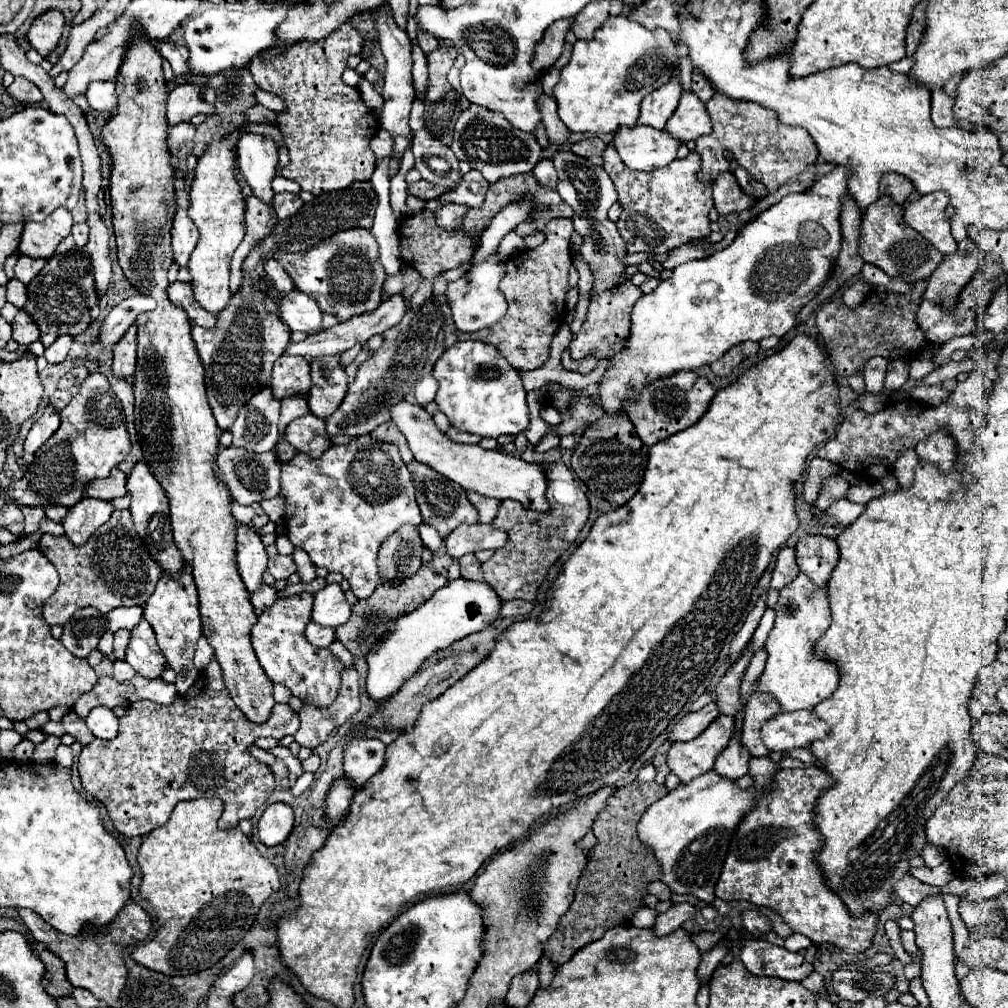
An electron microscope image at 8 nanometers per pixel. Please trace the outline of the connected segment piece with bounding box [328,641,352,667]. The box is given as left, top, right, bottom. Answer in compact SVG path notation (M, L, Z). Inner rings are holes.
M334 641L328 649L332 651L332 655L334 655L334 657L338 657L340 661L344 661L344 665L346 665L346 667L350 667L350 665L352 665L352 655L348 653L348 649L346 649L346 647L342 647L342 643L340 643L340 641Z

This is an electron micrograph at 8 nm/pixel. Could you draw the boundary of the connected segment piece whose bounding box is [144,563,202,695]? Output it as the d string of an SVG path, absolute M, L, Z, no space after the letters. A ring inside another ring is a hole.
M184 563L184 569L180 573L180 579L172 579L170 573L162 573L154 593L148 597L144 603L144 619L152 625L158 645L168 659L168 667L176 671L176 689L180 695L184 695L194 681L198 679L198 669L192 663L194 657L194 647L196 641L202 635L202 623L200 623L200 613L198 613L198 593L192 577L192 567Z

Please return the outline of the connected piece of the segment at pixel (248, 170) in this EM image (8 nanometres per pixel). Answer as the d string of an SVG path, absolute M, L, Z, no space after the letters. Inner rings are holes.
M244 133L240 143L238 143L238 167L240 173L244 175L246 183L254 189L254 195L258 199L262 199L264 203L272 203L274 191L270 187L274 175L276 175L276 165L278 165L278 145L264 135L256 135L256 133Z

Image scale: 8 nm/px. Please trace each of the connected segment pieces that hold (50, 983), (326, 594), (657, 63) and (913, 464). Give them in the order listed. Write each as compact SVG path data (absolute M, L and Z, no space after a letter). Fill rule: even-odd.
M44 951L40 953L40 961L44 961L48 973L44 977L44 989L52 995L52 997L70 997L74 987L72 983L66 979L66 969L64 969L64 961L60 957L56 957L52 951Z
M330 583L316 593L312 621L316 621L318 625L335 628L345 624L350 616L351 605L338 583Z
M626 15L610 17L592 41L574 43L572 59L554 87L558 115L574 133L614 133L618 127L634 127L640 101L668 83L678 63L676 43L664 29L650 31Z
M908 449L908 453L904 453L904 457L900 457L900 461L896 461L894 475L896 475L896 479L898 479L902 489L912 487L916 467L918 467L918 457L916 457L914 449Z

